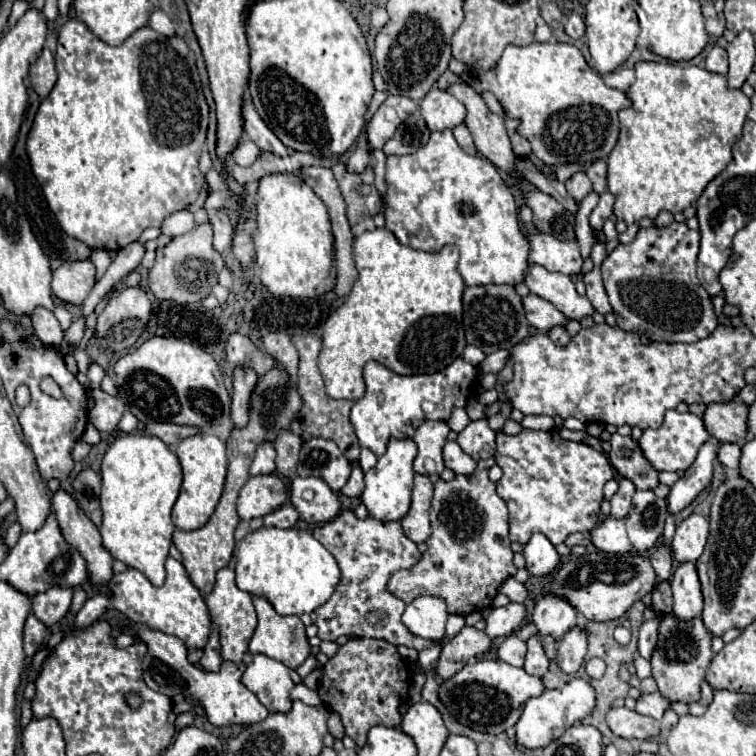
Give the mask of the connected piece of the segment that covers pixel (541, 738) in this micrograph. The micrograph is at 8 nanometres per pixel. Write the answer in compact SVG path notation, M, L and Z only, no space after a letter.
M572 679L560 689L544 691L540 697L528 699L518 723L514 725L516 727L516 743L526 749L546 747L550 741L558 739L576 721L582 721L594 709L594 701L596 701L596 697L592 693L592 685L586 679Z

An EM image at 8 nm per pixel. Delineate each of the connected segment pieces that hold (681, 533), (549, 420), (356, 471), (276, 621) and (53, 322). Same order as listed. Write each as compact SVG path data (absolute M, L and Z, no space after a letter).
M692 513L676 527L676 535L672 539L672 555L678 563L696 561L708 539L708 521L702 515Z
M527 415L521 422L524 429L551 430L555 423L552 417L547 415Z
M354 461L354 465L352 465L352 475L350 475L346 487L342 489L342 493L348 495L348 497L360 497L362 491L364 491L364 473L362 473L358 461Z
M254 597L254 607L256 607L256 615L258 615L258 625L256 625L256 631L252 635L248 651L252 655L254 653L268 655L268 657L288 665L290 669L298 669L304 663L304 659L310 655L310 643L308 643L306 629L304 629L304 623L300 621L300 617L296 617L296 615L290 615L290 617L278 615L274 611L274 607L264 597Z
M36 307L34 313L30 315L30 319L32 319L32 327L36 331L36 337L44 345L60 347L60 343L64 339L64 331L60 329L60 323L58 323L58 319L54 317L52 311L48 311L44 307Z

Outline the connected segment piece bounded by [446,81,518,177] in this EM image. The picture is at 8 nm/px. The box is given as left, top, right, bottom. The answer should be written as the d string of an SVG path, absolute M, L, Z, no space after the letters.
M462 81L452 83L446 91L466 105L464 123L474 137L478 153L484 155L488 161L492 161L496 167L518 177L514 169L516 155L512 153L512 147L510 147L504 117L492 113L482 101L480 93L476 93L468 83L462 83Z

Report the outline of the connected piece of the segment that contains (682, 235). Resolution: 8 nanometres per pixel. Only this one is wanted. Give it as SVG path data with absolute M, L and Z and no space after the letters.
M674 221L668 227L640 229L630 245L618 245L604 259L604 289L620 329L646 335L650 341L694 343L718 327L710 295L696 277L698 245L700 233Z

